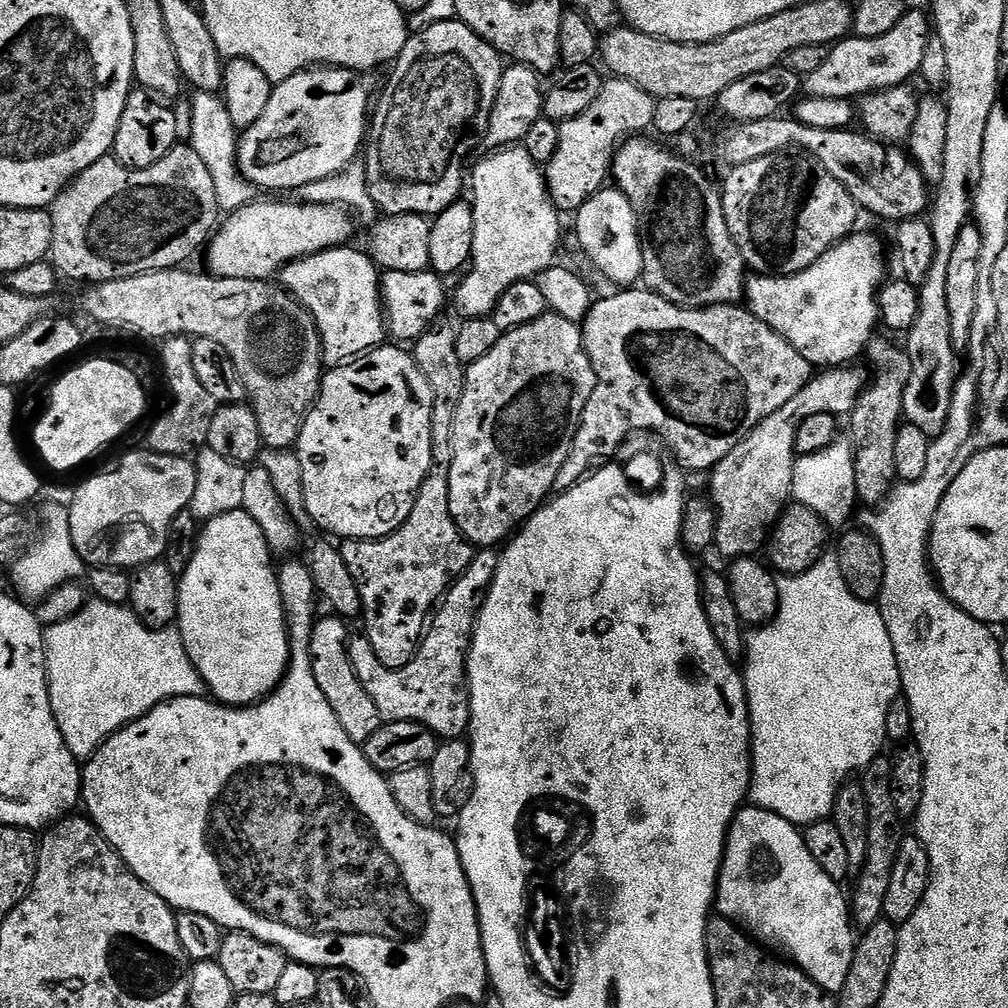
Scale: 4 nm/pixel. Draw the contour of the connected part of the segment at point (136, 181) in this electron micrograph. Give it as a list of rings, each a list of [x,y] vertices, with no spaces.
[[[180,142],[176,147],[166,154],[154,166],[145,168],[127,168],[125,164],[116,161],[115,155],[109,154],[102,157],[94,166],[82,170],[71,180],[58,194],[58,198],[51,204],[52,213],[52,251],[50,253],[50,263],[61,277],[68,280],[85,280],[85,285],[105,284],[111,280],[125,280],[131,276],[137,276],[143,272],[157,272],[167,268],[178,268],[187,265],[187,260],[196,251],[203,249],[209,243],[210,237],[215,233],[222,220],[222,213],[218,206],[218,194],[214,194],[214,178],[210,178],[210,170],[206,170],[206,162],[198,158],[198,154],[191,146],[191,143]]]

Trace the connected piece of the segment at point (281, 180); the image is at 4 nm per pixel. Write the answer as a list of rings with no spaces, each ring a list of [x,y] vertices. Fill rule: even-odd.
[[[313,66],[305,68],[303,72],[294,73],[292,77],[277,83],[270,94],[270,102],[266,106],[262,118],[254,122],[254,126],[243,129],[236,146],[236,167],[240,175],[245,176],[257,189],[269,188],[272,194],[288,194],[291,190],[298,190],[310,182],[318,182],[322,178],[330,178],[335,172],[341,172],[361,155],[362,145],[366,140],[366,125],[370,120],[370,100],[368,104],[368,88],[364,85],[365,77],[361,73],[353,72],[351,68],[338,68],[335,66]]]

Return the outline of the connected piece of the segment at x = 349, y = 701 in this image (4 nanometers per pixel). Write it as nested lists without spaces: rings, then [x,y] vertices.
[[[335,614],[327,615],[321,615],[317,619],[310,634],[310,658],[314,678],[318,682],[318,687],[322,689],[326,702],[330,702],[334,718],[338,718],[342,730],[346,730],[350,742],[362,746],[380,729],[382,721],[378,714],[378,706],[374,698],[366,694],[362,682],[358,682],[358,674],[354,674],[354,666],[348,657],[350,631],[348,632],[347,626],[349,625]]]

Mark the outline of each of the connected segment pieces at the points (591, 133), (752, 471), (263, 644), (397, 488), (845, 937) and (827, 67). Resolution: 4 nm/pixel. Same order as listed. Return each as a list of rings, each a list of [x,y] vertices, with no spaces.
[[[615,78],[605,79],[598,98],[578,118],[570,118],[560,124],[560,141],[558,150],[554,150],[554,158],[550,158],[548,164],[543,165],[544,183],[548,186],[548,194],[552,203],[556,205],[556,211],[561,214],[575,214],[595,192],[600,191],[609,183],[612,170],[612,160],[616,157],[616,150],[621,143],[629,138],[639,137],[651,129],[654,122],[655,96],[646,94],[642,86],[634,86],[634,82],[626,82]]]
[[[856,366],[817,371],[811,380],[804,383],[802,390],[782,406],[782,410],[774,410],[774,414],[758,422],[751,434],[742,438],[738,446],[734,446],[734,450],[730,450],[730,454],[711,469],[706,488],[712,505],[716,507],[715,551],[727,558],[756,556],[759,548],[761,551],[767,545],[773,525],[794,492],[792,466],[797,459],[798,426],[813,414],[848,418],[865,387],[866,378],[864,380]]]
[[[239,510],[214,517],[199,529],[194,558],[179,577],[178,631],[186,654],[204,679],[207,691],[213,692],[211,695],[221,704],[257,703],[271,696],[288,671],[288,623],[284,621],[282,594],[278,594],[272,560],[274,553],[269,550],[258,522],[254,522],[248,512]]]
[[[377,346],[323,373],[320,395],[305,416],[294,445],[296,457],[302,462],[306,510],[310,518],[314,518],[317,529],[325,528],[332,538],[383,540],[398,530],[414,506],[416,492],[434,467],[434,393],[430,382],[417,366],[411,351],[403,352],[400,346],[384,347]]]
[[[755,806],[741,807],[736,813],[724,843],[724,861],[720,863],[720,878],[716,881],[715,911],[751,933],[765,949],[785,952],[780,954],[829,994],[838,994],[842,986],[846,986],[846,974],[850,974],[850,962],[858,943],[857,937],[852,937],[850,904],[840,888],[841,885],[814,862],[810,850],[806,850],[804,833],[797,825]]]
[[[910,10],[902,18],[902,22],[898,22],[898,26],[890,30],[890,34],[882,34],[882,38],[862,38],[852,34],[831,45],[826,62],[822,62],[821,68],[814,70],[814,74],[803,77],[803,95],[855,101],[867,96],[869,92],[907,85],[908,79],[919,73],[922,58],[926,55],[930,20],[925,13],[924,16],[916,10]]]

